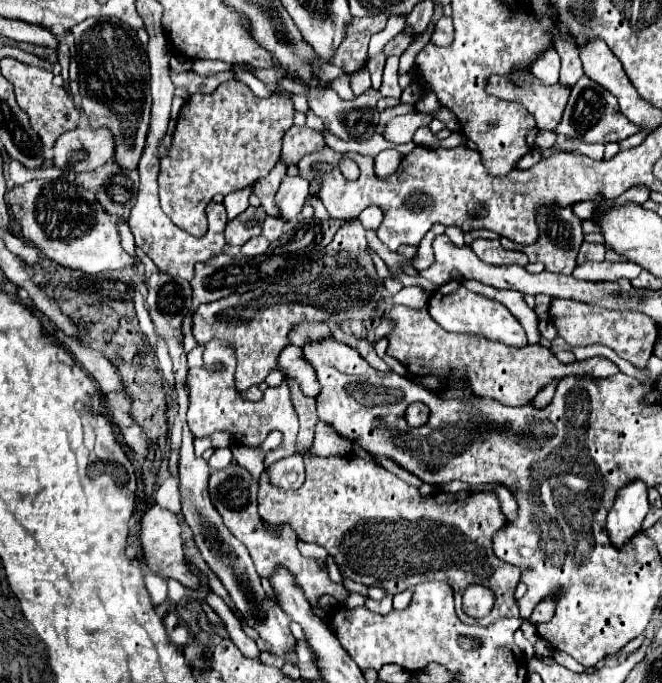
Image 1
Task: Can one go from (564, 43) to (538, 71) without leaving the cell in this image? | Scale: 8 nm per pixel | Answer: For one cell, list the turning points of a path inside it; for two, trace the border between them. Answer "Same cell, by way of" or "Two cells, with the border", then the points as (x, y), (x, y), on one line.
Two cells, with the border (554, 49), (556, 49), (556, 51), (559, 53), (561, 61), (560, 76), (558, 83)

